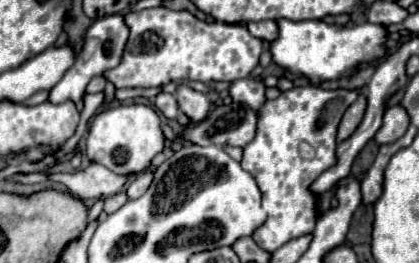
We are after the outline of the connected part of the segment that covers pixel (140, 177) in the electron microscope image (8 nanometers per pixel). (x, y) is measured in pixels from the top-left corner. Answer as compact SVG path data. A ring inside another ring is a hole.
M149 170L137 174L135 178L131 178L131 182L129 182L129 186L127 186L127 196L129 196L129 200L135 200L135 198L143 196L145 190L149 188L151 180L153 180L153 172L149 172Z

